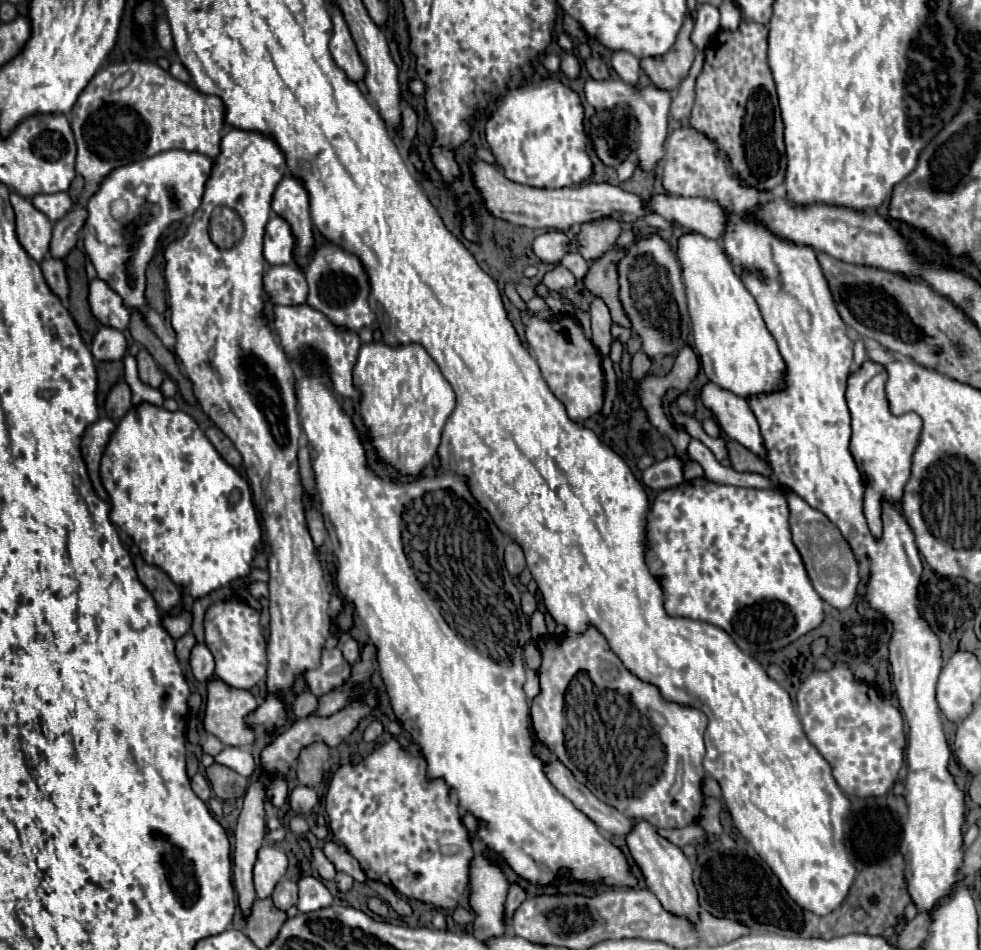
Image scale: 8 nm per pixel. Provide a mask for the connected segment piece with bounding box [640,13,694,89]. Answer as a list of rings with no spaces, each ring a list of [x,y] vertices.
[[[688,13],[680,29],[680,35],[676,37],[676,43],[672,45],[672,51],[668,51],[668,55],[648,57],[640,61],[642,69],[646,71],[646,75],[654,85],[662,89],[676,89],[678,83],[688,75],[688,69],[692,67],[694,61],[694,45],[690,41],[692,25],[694,19]]]

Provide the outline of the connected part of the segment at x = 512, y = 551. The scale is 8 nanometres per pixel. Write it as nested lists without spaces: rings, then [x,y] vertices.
[[[510,541],[510,543],[506,545],[506,551],[504,551],[504,563],[506,563],[506,567],[508,567],[508,571],[510,571],[512,577],[518,577],[518,575],[522,573],[522,569],[526,567],[524,553],[522,553],[522,549],[520,549],[514,541]]]

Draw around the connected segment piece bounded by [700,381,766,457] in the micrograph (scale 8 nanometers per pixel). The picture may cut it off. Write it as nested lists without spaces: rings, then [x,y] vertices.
[[[708,381],[700,391],[702,403],[706,409],[710,409],[720,425],[720,429],[726,433],[726,437],[742,443],[752,453],[766,457],[766,449],[762,443],[760,427],[756,423],[756,417],[752,415],[752,409],[748,407],[746,399],[740,399],[738,395],[732,395],[732,391],[724,391],[722,387],[716,387],[716,383]]]

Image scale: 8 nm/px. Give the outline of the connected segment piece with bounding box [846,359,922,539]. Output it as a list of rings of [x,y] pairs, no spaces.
[[[864,361],[856,371],[850,371],[848,381],[846,381],[846,403],[852,415],[852,439],[850,439],[850,453],[858,465],[858,471],[864,477],[866,483],[866,491],[864,491],[864,515],[870,527],[870,533],[878,539],[882,535],[882,521],[880,521],[880,513],[882,513],[882,501],[888,503],[898,503],[904,495],[904,485],[910,479],[910,467],[912,467],[912,453],[920,441],[920,431],[922,431],[922,419],[914,413],[906,413],[906,415],[892,415],[890,407],[888,407],[888,399],[886,399],[886,385],[888,373],[886,369],[876,363],[876,361]]]

